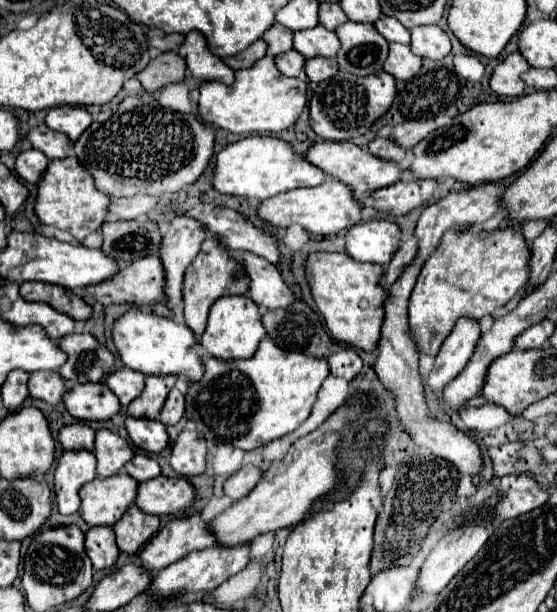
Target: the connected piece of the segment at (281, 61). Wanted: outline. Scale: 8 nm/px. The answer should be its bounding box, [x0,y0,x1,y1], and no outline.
[275,49,305,77]

